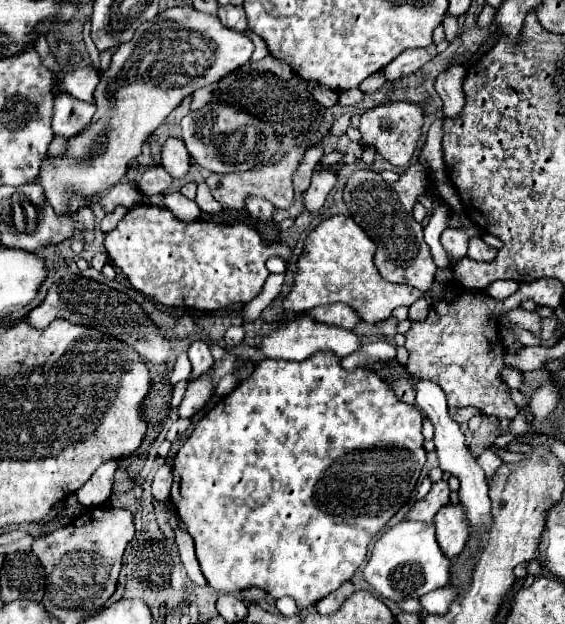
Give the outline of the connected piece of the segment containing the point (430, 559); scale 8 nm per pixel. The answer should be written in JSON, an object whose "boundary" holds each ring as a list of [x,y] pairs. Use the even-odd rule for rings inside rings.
{"boundary":[[[403,520],[389,528],[373,546],[371,558],[365,566],[367,584],[383,598],[401,602],[405,598],[419,598],[435,588],[441,588],[449,580],[451,562],[443,556],[437,540],[433,522]]]}

